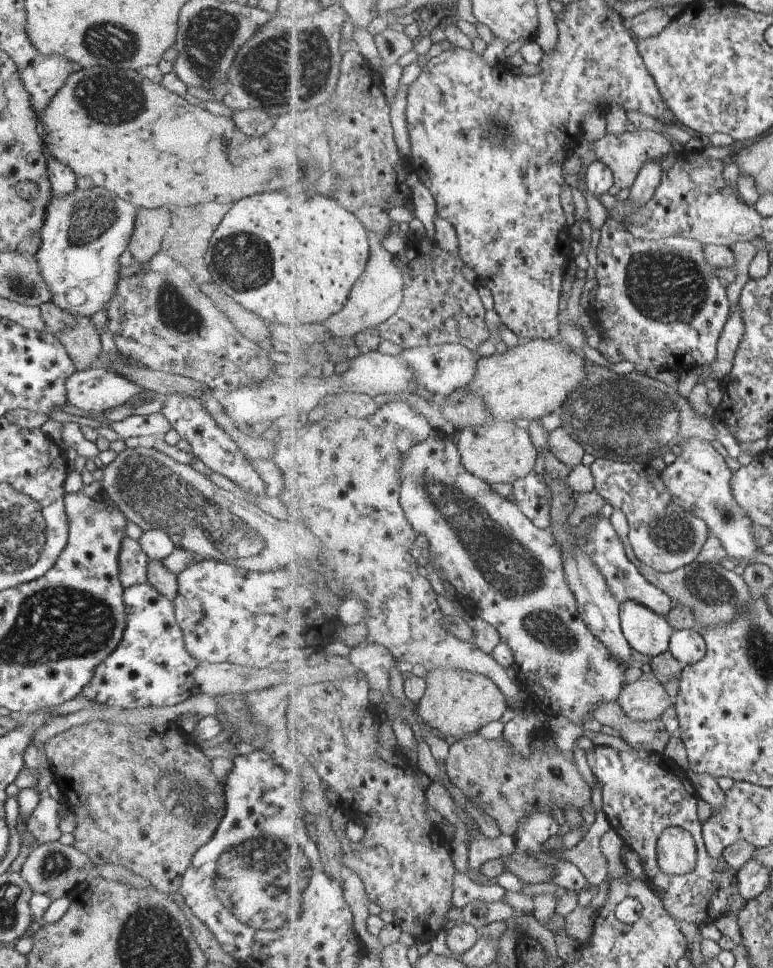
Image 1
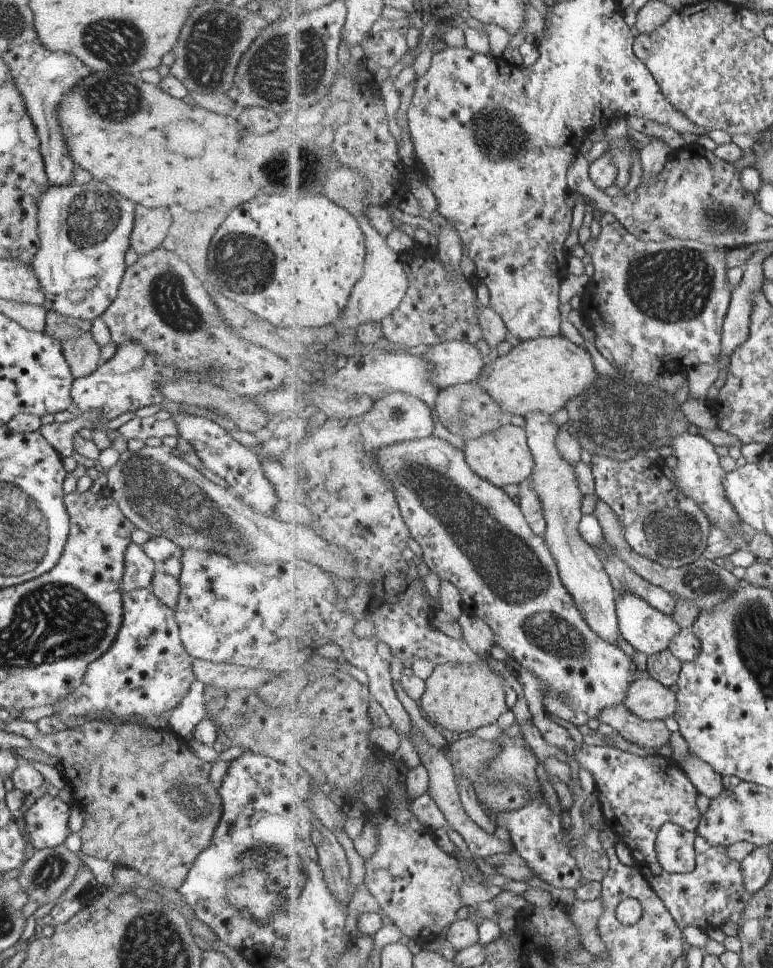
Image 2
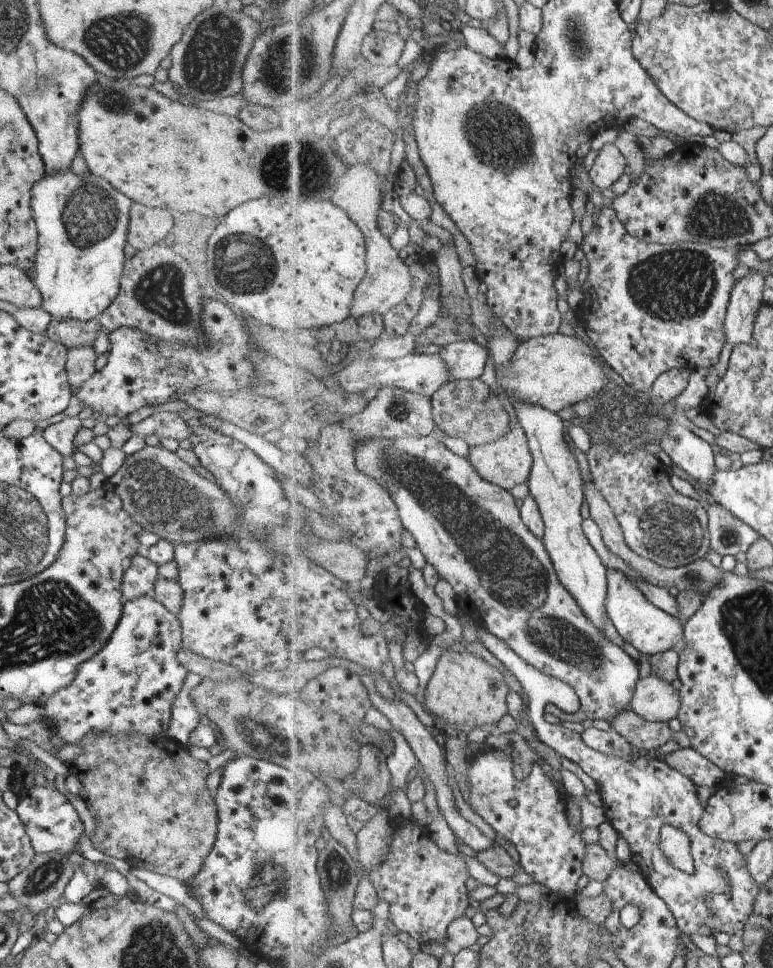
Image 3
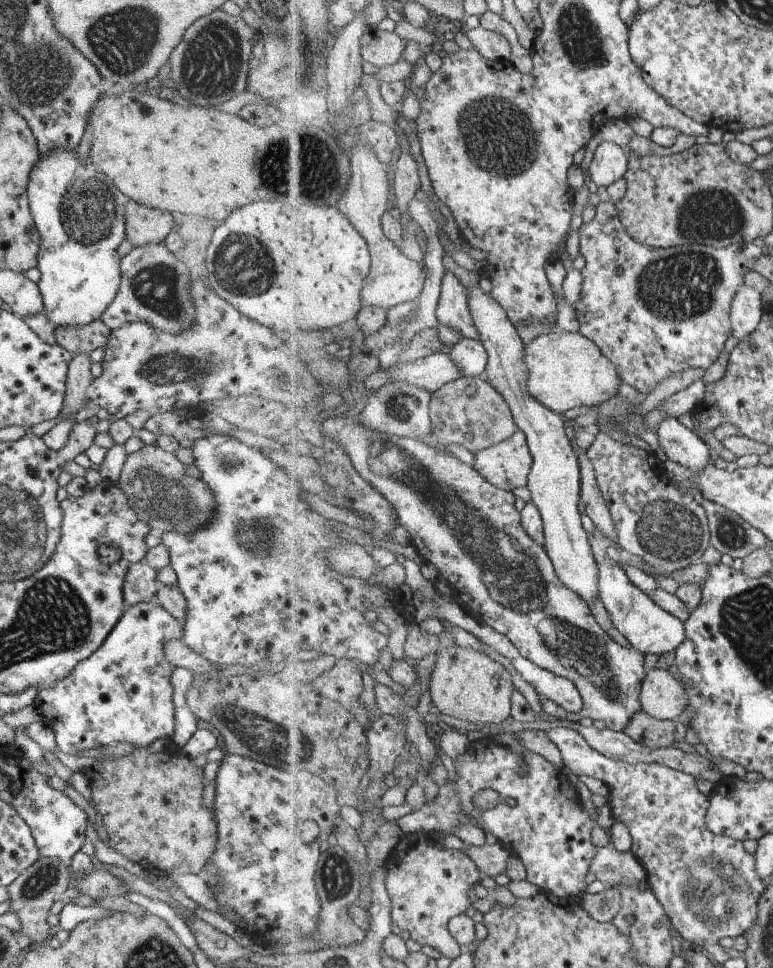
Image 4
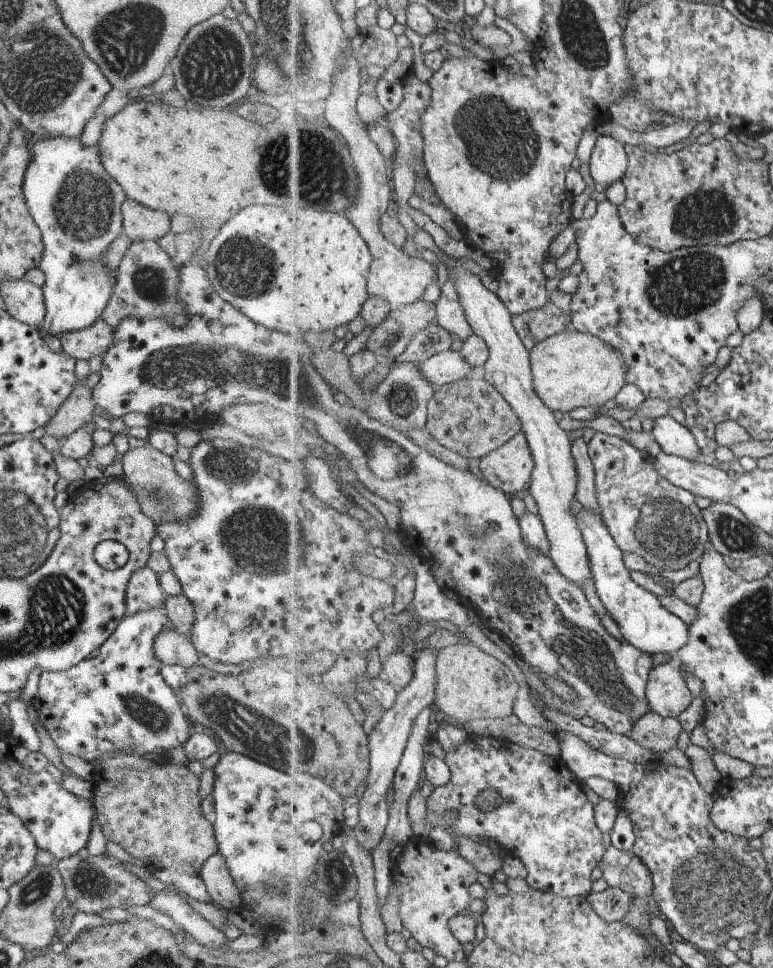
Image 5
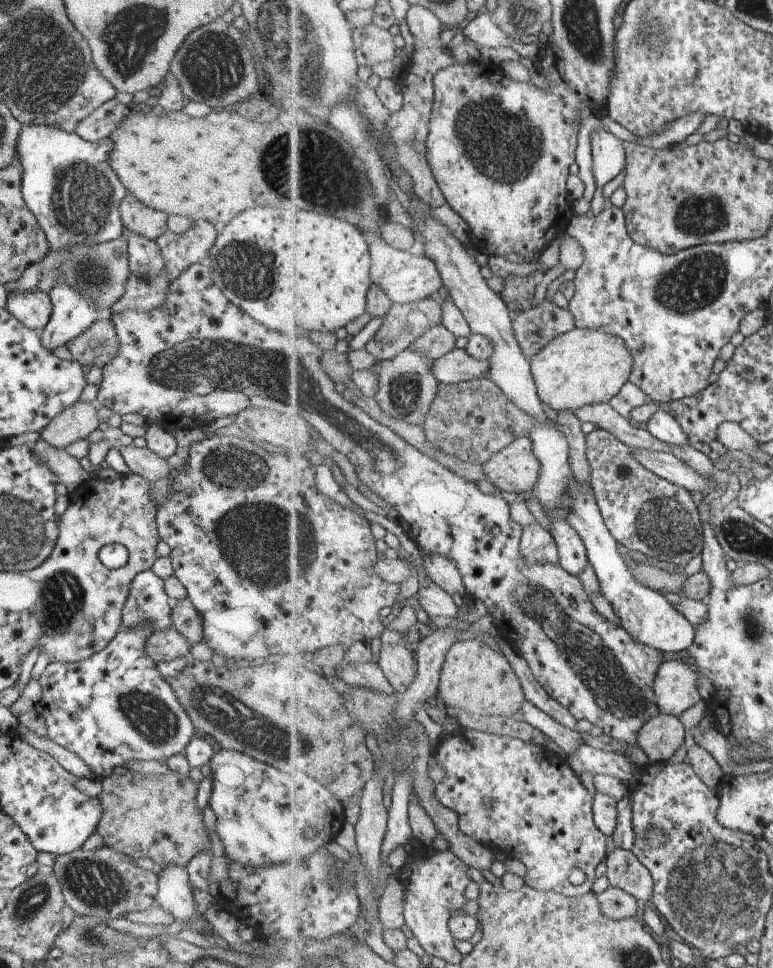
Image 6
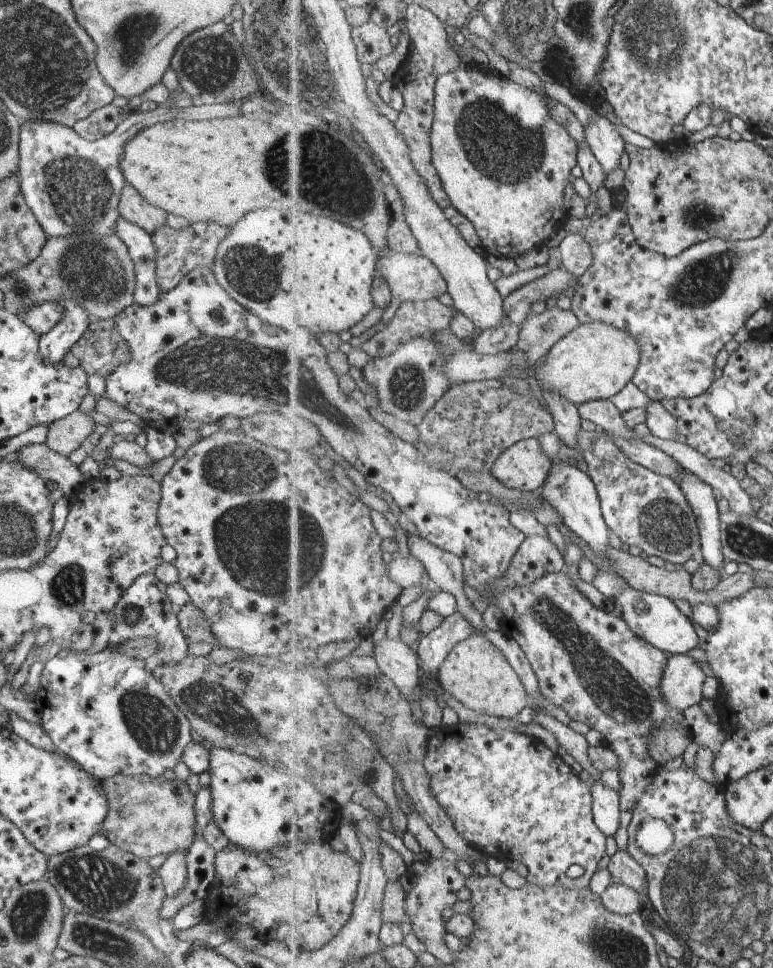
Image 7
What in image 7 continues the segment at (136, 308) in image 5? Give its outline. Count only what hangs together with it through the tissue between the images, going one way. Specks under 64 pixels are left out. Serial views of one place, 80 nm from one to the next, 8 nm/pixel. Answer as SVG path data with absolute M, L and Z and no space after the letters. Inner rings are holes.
M119 216L114 222L114 235L123 241L134 264L134 302L152 305L160 292L155 278L155 249L150 234Z

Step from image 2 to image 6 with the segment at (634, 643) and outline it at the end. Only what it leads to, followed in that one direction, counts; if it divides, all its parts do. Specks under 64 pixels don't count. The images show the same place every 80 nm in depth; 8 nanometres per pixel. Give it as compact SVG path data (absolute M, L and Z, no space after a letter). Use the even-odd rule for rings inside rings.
M576 477L570 480L568 491L562 498L563 508L568 508L566 521L581 535L590 564L597 574L600 593L611 604L621 624L629 634L661 652L683 652L696 641L693 623L676 609L659 591L650 589L634 577L624 558L617 550L617 540L605 524L592 485L582 485Z

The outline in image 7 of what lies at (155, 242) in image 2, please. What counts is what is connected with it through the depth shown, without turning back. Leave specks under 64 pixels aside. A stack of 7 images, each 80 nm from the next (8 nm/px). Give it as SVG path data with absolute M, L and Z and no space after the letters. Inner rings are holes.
M129 183L120 190L117 210L121 217L151 234L165 222L166 212L150 205Z

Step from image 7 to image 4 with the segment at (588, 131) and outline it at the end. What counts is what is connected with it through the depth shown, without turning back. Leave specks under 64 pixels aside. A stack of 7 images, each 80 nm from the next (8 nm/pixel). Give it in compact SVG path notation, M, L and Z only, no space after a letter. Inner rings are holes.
M602 141L589 166L591 179L599 188L607 188L625 178L631 167L627 149L615 142Z

